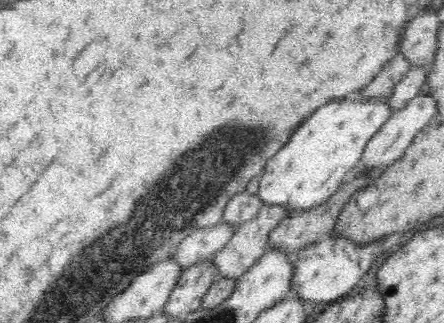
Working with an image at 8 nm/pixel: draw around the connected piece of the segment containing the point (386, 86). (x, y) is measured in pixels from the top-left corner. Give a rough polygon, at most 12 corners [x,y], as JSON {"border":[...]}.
{"border":[[400,53],[358,93],[361,99],[387,98],[410,64]]}

